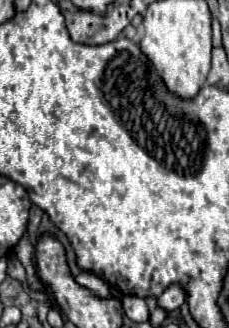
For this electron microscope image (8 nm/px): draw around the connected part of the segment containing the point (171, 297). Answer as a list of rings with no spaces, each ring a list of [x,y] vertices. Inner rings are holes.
[[[171,285],[167,287],[167,291],[163,291],[163,295],[159,297],[159,305],[165,309],[165,311],[175,311],[179,309],[181,305],[185,303],[185,293],[179,285]]]

